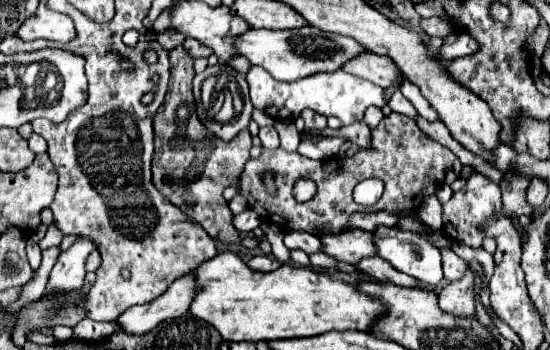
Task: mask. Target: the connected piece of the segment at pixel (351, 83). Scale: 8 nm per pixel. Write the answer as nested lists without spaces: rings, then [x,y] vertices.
[[[253,66],[247,72],[247,82],[251,88],[251,102],[255,108],[263,110],[275,120],[297,120],[301,110],[311,108],[323,116],[337,116],[345,126],[363,120],[363,114],[369,106],[383,108],[387,104],[385,90],[381,86],[375,86],[373,82],[361,80],[347,72],[331,72],[321,76],[307,76],[305,80],[297,82],[277,82],[273,76],[269,76],[267,70]]]

